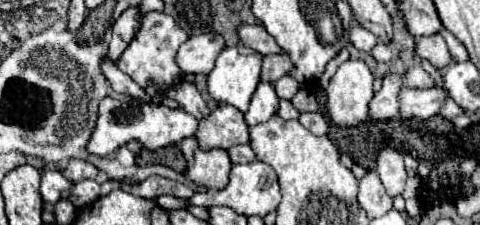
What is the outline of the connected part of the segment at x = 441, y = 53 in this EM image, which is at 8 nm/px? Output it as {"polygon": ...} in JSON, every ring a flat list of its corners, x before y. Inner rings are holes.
{"polygon":[[440,34,422,36,416,42,416,54,424,60,428,60,436,68,446,68,452,62,452,56,448,52,448,46]]}

